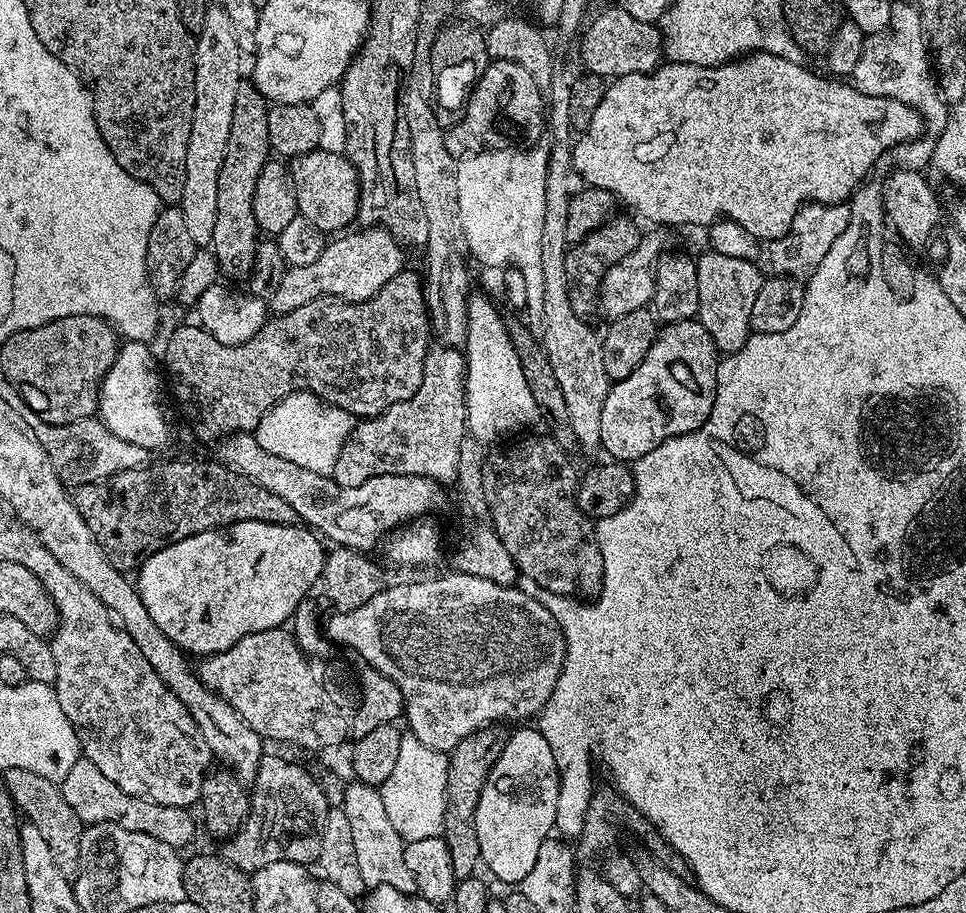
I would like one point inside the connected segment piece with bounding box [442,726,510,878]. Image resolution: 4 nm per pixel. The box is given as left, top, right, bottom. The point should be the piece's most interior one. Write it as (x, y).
(469, 764)

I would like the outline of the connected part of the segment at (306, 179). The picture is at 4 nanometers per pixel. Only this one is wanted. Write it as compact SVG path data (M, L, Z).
M317 150L295 157L290 164L290 179L292 193L296 195L297 213L307 218L320 232L339 233L351 225L348 224L351 220L357 219L360 211L360 176L356 165L344 152Z

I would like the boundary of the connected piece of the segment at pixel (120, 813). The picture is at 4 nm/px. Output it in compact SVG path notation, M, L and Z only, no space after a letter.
M82 758L78 762L74 762L74 766L70 766L70 774L66 774L66 778L59 781L59 786L62 790L62 798L66 798L70 810L74 810L74 814L78 814L78 818L85 826L110 822L122 826L126 830L134 830L138 834L150 834L150 838L158 838L158 842L166 842L166 846L177 850L184 850L184 847L196 836L198 820L197 817L195 820L191 816L193 813L189 809L178 806L162 806L153 800L126 794L118 786L114 786L114 782L110 782L110 778L106 778L106 774L102 774L102 770L98 770L98 766L94 766L94 762L89 760Z

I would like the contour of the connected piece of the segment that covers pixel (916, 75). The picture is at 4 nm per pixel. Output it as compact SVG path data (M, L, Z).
M893 3L892 21L885 31L869 35L865 39L862 58L858 58L858 66L854 66L851 79L856 88L862 90L862 94L897 100L918 110L925 121L943 122L948 119L950 108L938 87L930 63L930 44L920 25L921 13L913 8L908 4Z

